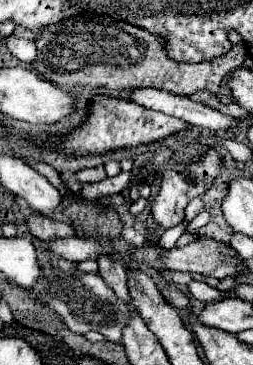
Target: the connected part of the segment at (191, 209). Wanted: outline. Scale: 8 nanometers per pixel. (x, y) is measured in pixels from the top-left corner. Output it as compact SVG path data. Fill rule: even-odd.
M200 196L193 198L185 208L185 219L189 223L196 217L196 215L203 209L203 202Z

